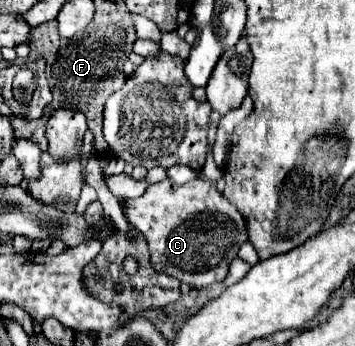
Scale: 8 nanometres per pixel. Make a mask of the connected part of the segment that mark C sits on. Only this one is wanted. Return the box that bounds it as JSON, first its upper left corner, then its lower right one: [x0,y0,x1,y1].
[123,177,247,289]

